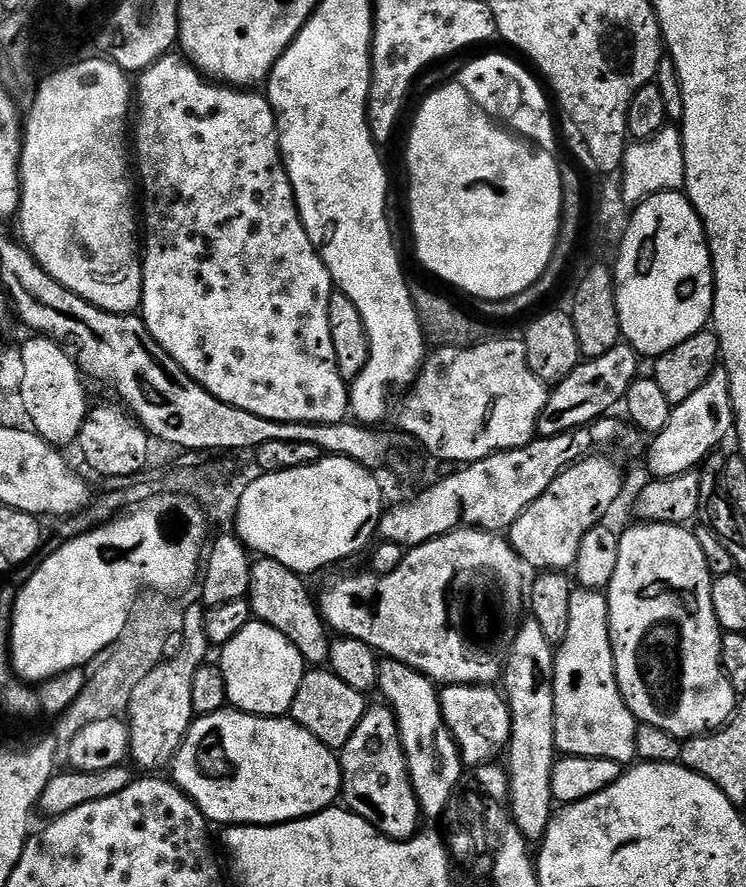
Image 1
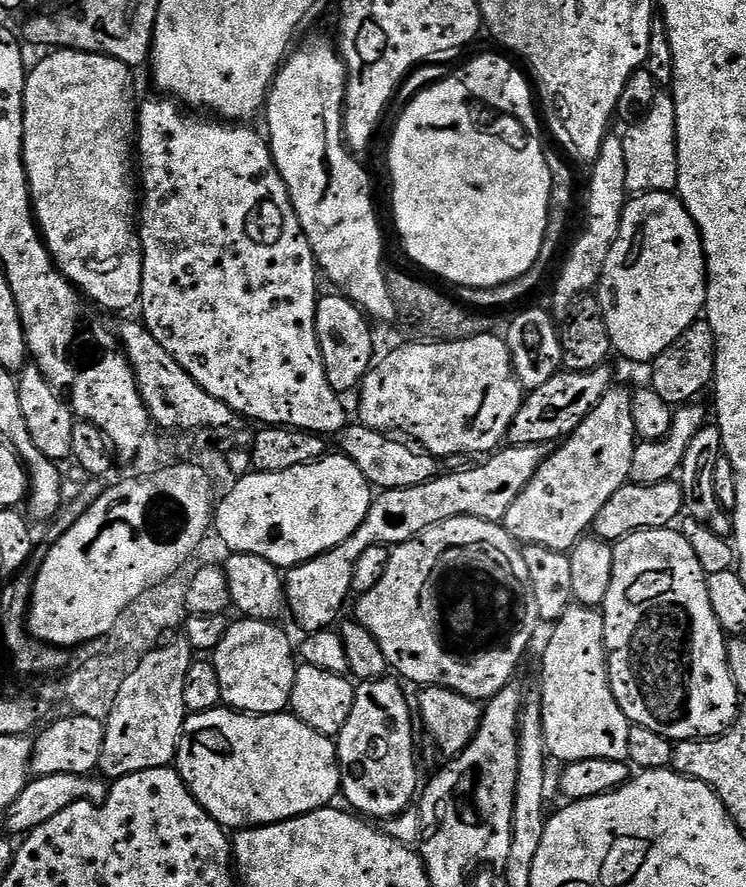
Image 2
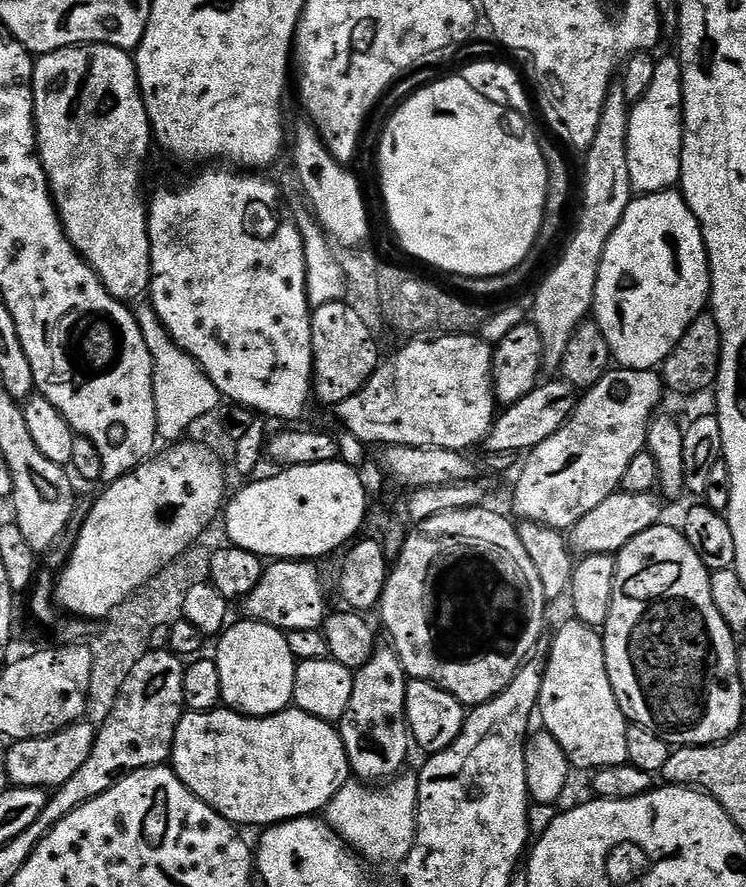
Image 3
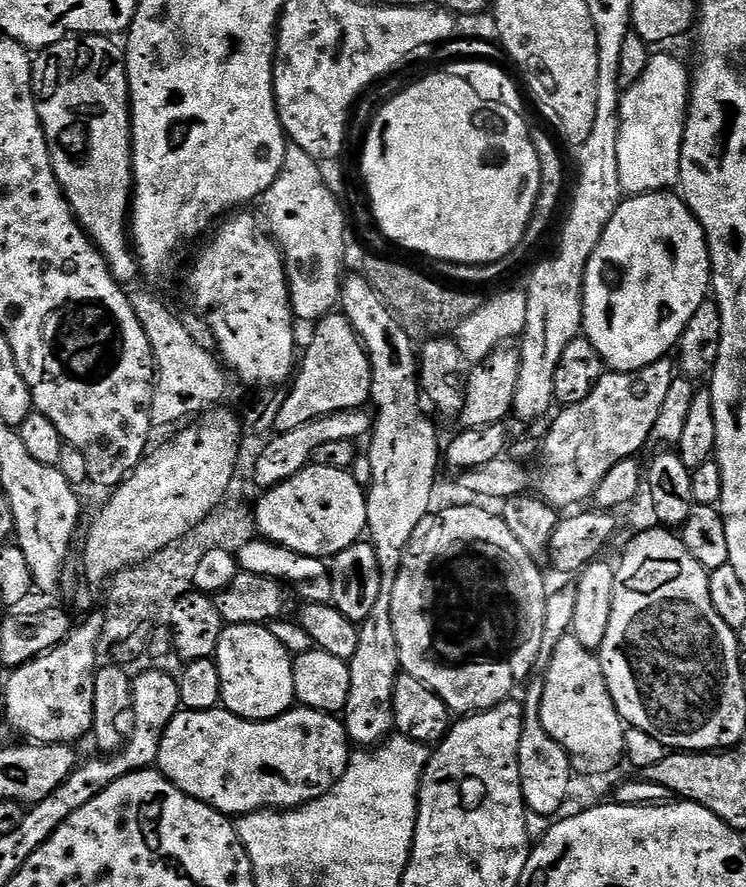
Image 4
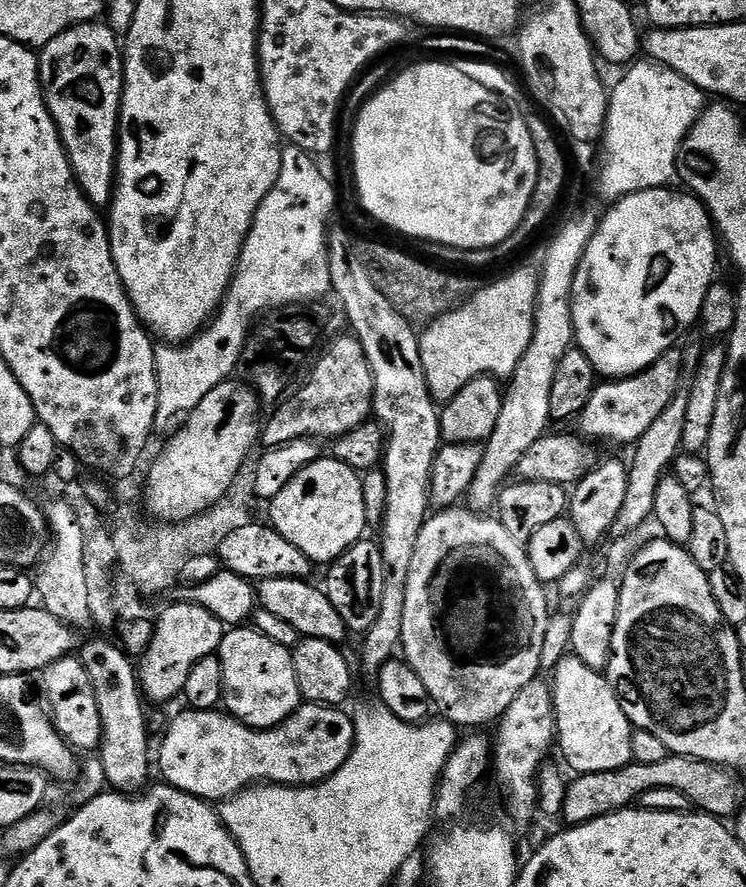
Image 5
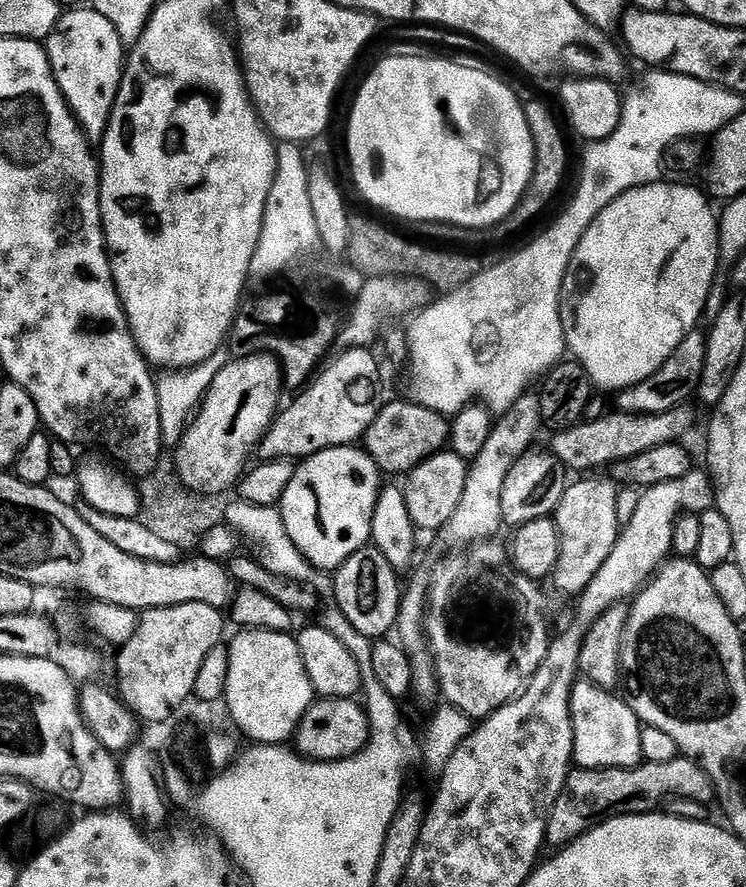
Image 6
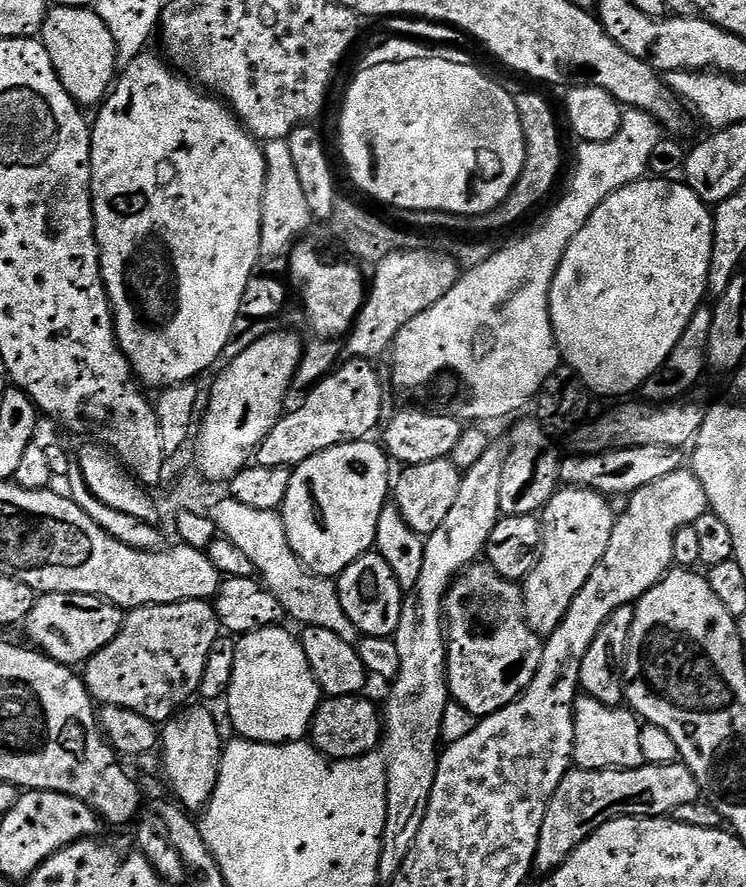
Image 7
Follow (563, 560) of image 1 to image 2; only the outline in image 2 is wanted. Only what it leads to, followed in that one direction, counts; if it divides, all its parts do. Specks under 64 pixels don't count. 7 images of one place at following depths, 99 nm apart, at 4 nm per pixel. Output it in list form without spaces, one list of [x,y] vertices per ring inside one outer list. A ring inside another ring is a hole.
[[[619,386],[608,388],[606,394],[602,394],[598,406],[594,406],[594,410],[586,414],[584,421],[563,443],[553,447],[545,455],[534,478],[530,478],[526,490],[522,490],[522,494],[518,494],[510,510],[506,510],[502,521],[504,529],[521,545],[537,544],[546,546],[550,550],[571,553],[572,549],[585,539],[587,532],[584,531],[587,528],[589,531],[595,525],[602,506],[606,506],[606,502],[614,498],[614,494],[622,485],[629,483],[630,462],[634,458],[634,450],[638,443],[633,403],[634,396],[631,391],[628,393],[626,389]]]

